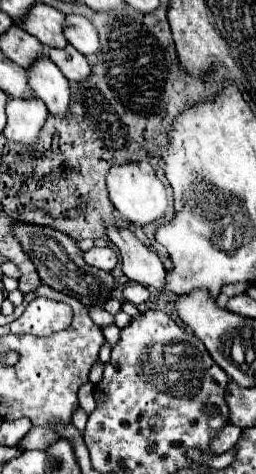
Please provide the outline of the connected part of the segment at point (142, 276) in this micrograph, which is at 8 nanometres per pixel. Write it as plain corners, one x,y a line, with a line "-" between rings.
107,227
107,237
119,249
123,261
123,273
131,281
139,285
151,285
163,291
165,267
155,251
149,251
129,229

